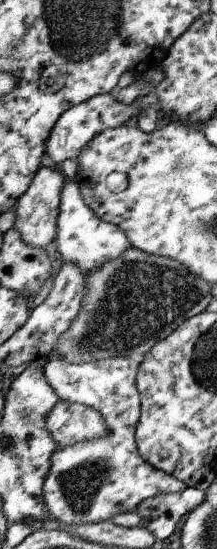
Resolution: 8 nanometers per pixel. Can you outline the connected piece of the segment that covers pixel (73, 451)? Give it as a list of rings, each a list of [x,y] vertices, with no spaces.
[[[49,355],[43,366],[44,377],[57,397],[87,405],[101,414],[108,434],[70,446],[57,446],[51,455],[49,477],[44,477],[43,498],[50,518],[71,524],[109,520],[123,512],[133,512],[136,505],[157,494],[180,492],[184,482],[149,465],[138,454],[134,431],[140,414],[140,399],[135,385],[138,363],[130,358],[69,364],[59,356]]]

